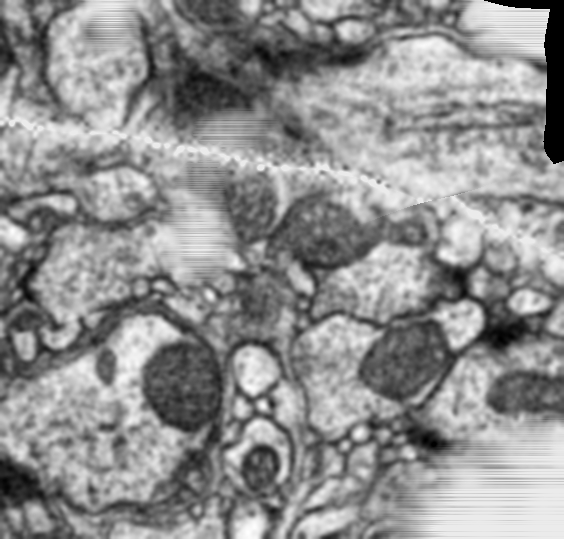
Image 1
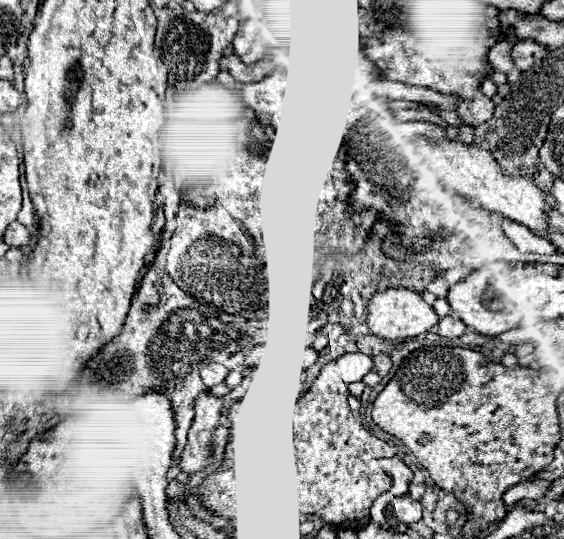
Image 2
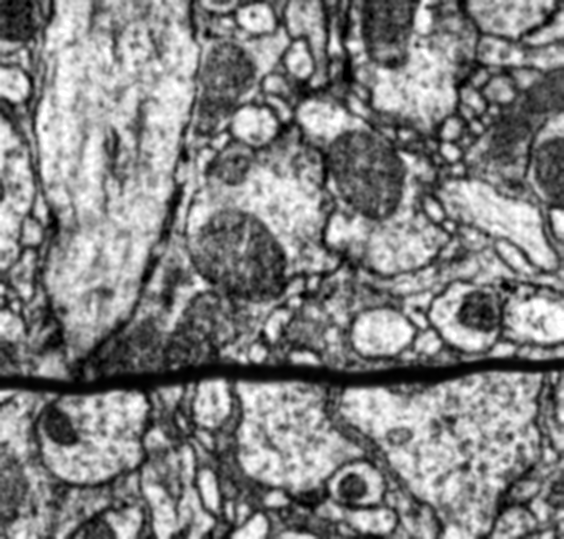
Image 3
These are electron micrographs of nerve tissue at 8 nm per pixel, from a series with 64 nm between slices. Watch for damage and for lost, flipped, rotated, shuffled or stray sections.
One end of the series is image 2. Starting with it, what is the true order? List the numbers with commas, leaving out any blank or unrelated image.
2, 3, 1

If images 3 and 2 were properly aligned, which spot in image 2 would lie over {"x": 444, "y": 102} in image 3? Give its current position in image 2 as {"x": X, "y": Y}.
{"x": 459, "y": 74}

